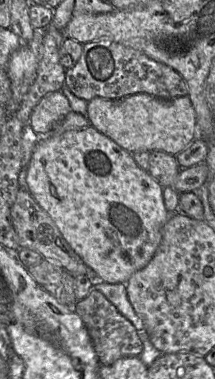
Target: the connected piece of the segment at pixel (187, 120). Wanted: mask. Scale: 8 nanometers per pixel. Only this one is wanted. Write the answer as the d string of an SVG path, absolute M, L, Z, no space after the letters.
M144 93L116 100L94 97L87 104L87 119L92 127L129 153L163 151L176 156L196 138L196 115L188 95L174 99Z

